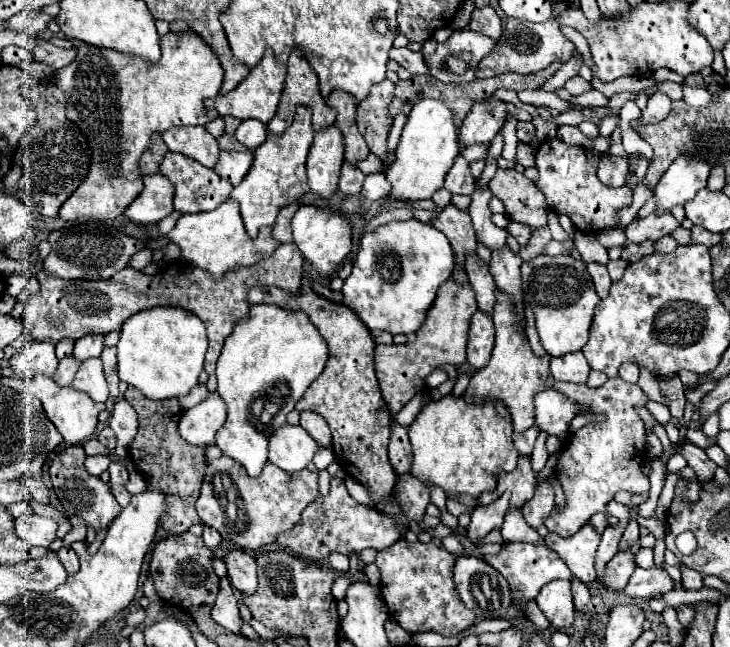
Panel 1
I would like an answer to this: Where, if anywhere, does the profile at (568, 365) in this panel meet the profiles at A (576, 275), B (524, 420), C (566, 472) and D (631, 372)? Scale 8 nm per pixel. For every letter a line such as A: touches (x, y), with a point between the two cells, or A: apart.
A: touches (566, 354)
B: touches (549, 368)
C: touches (568, 381)
D: apart

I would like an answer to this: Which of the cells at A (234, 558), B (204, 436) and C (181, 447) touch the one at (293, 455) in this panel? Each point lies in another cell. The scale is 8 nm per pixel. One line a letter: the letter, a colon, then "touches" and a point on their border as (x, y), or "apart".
A: apart
B: apart
C: apart

